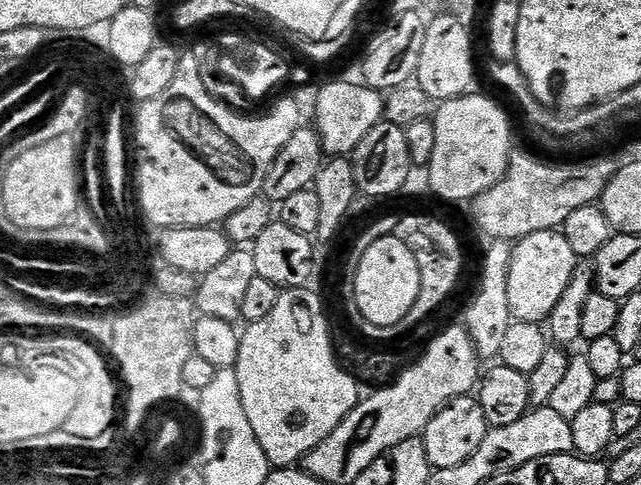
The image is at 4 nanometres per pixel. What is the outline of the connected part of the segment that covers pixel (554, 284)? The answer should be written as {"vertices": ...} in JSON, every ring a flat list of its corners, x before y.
{"vertices":[[563,231,539,232,515,241,508,275,513,317,531,324,547,321,554,306,558,306,558,298,562,298,566,286,570,286,570,278,574,278,577,267,574,246,566,242]]}

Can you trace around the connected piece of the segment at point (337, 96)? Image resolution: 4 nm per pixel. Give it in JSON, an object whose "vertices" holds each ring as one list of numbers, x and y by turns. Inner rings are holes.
{"vertices":[[336,80,320,92,316,100,316,124,325,153,344,158,355,153,367,136,374,131,386,116,386,96,363,82,351,84,348,80]]}

